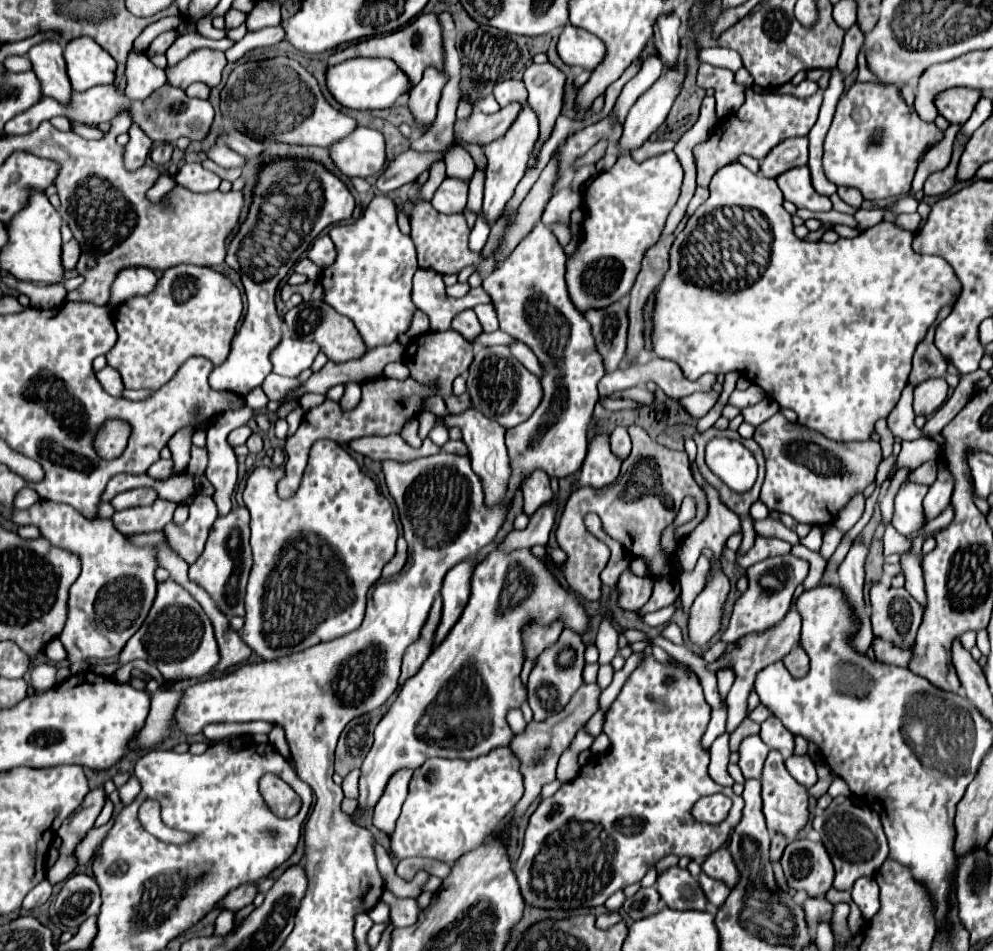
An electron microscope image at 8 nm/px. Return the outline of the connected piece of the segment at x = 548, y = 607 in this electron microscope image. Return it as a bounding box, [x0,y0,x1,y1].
[359,548,589,808]

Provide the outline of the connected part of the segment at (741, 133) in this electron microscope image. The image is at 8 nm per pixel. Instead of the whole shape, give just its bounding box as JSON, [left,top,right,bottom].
[695,88,823,186]

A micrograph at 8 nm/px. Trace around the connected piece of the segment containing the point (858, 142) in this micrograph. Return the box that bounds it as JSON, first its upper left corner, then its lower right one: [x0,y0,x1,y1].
[823,82,943,200]

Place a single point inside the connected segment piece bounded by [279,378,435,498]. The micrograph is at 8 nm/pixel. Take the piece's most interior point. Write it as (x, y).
(387, 404)

